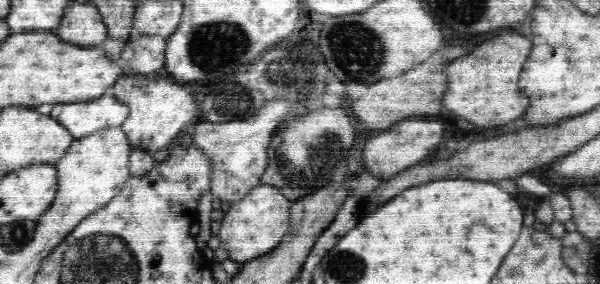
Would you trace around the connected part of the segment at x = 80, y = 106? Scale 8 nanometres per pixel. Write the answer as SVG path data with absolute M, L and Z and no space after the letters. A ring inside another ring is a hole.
M111 93L88 101L58 102L49 114L63 125L75 139L96 133L106 127L121 127L130 113L126 104Z

